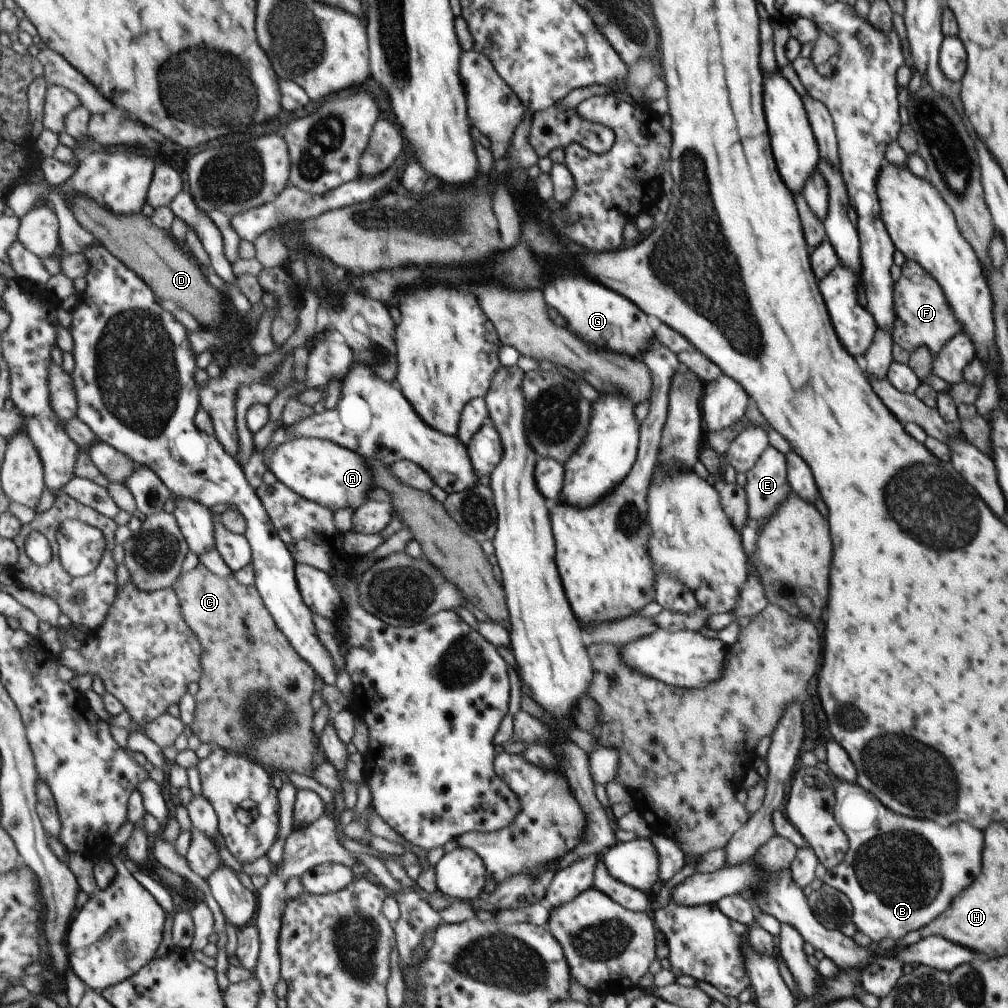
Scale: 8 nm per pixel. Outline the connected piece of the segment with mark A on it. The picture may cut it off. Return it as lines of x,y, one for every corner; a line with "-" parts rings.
297,437
294,440
287,441
280,445
272,454
269,468
279,481
287,484
296,492
302,493
302,496
332,508
334,512
346,508
352,508
354,511
364,506
370,500
370,492
376,489
373,468
369,462
361,456
337,442
320,437

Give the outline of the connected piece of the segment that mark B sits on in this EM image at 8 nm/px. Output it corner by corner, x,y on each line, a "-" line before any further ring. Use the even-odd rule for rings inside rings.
837,779
834,788
838,788
836,819
848,834
849,850
838,866
826,870
822,881
849,898
852,904
851,921
858,931
866,934
872,941
892,938
900,942
909,932
928,926
942,912
948,911
981,875
985,834
975,825
958,822
942,828
937,821
895,813
861,785

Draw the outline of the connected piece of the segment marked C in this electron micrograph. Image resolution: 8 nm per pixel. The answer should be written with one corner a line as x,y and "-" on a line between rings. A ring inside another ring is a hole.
201,562
200,566
192,570
192,572
184,572
174,586
177,589
178,596
181,597
186,620
189,621
190,626
198,634
198,638
202,640
202,644
206,648
205,655
202,656
202,664
205,665
205,675
203,681
200,683
200,691
196,695
198,712
196,722
194,722
190,732
198,735
203,742
206,742
212,748
217,746
225,748
230,752
237,752
238,754
242,754
242,756
248,755
250,760
256,760
256,762
269,769
270,772
278,772
284,778
287,772
304,774
305,776
314,778
314,768
321,763
328,763
329,759
322,745
322,734
318,734
318,736
314,733
314,717
317,712
312,708
312,698
314,698
316,684
318,684
316,682
317,669
301,654
298,654
298,650
290,642
290,637
276,622
277,618
273,615
269,605
266,604
265,597
262,596
260,589
256,585
244,585
240,583
235,575
232,574
228,578
226,576
218,576
216,572
212,572
206,564

